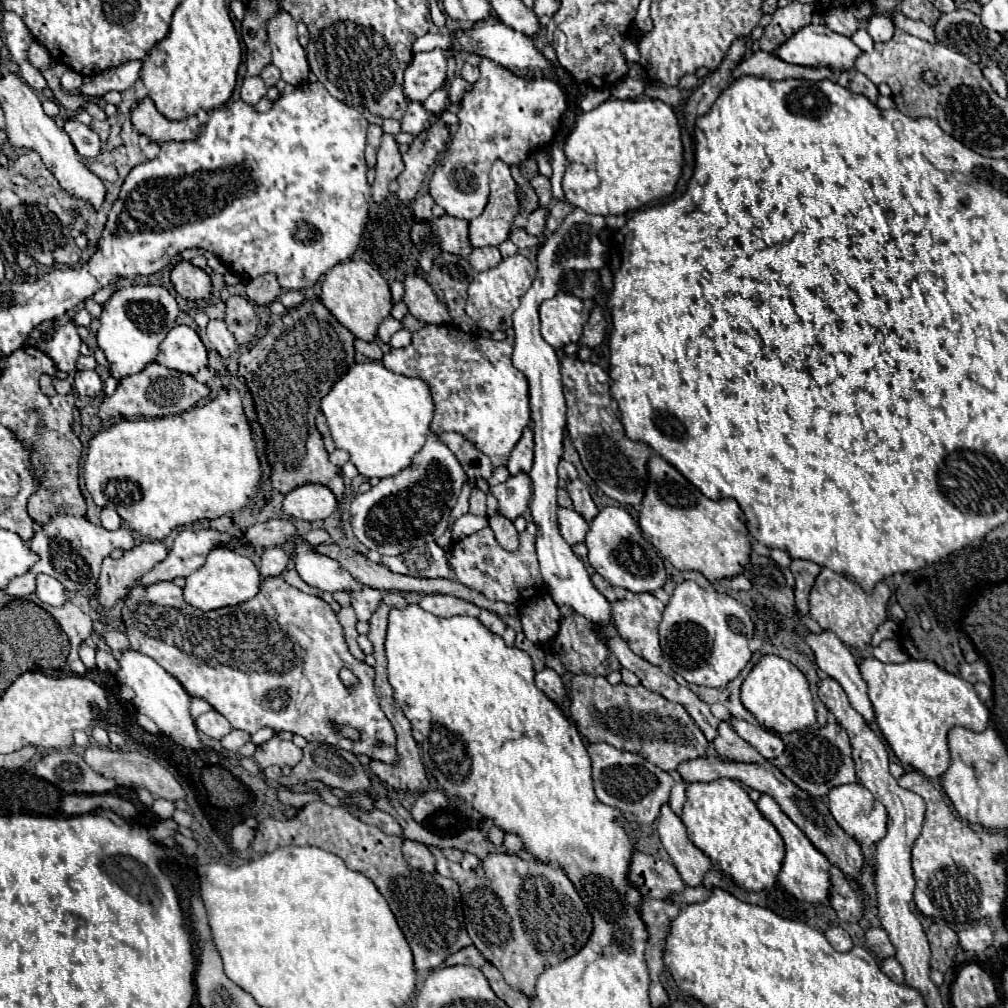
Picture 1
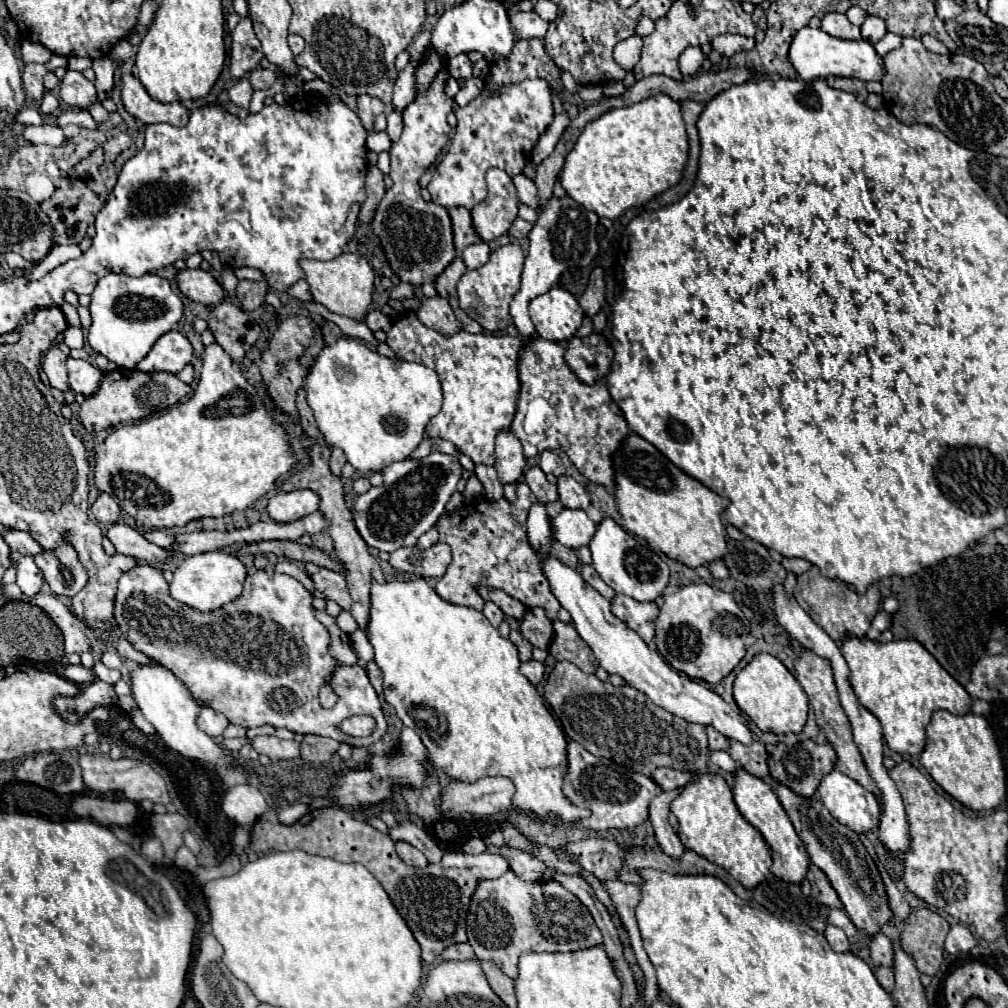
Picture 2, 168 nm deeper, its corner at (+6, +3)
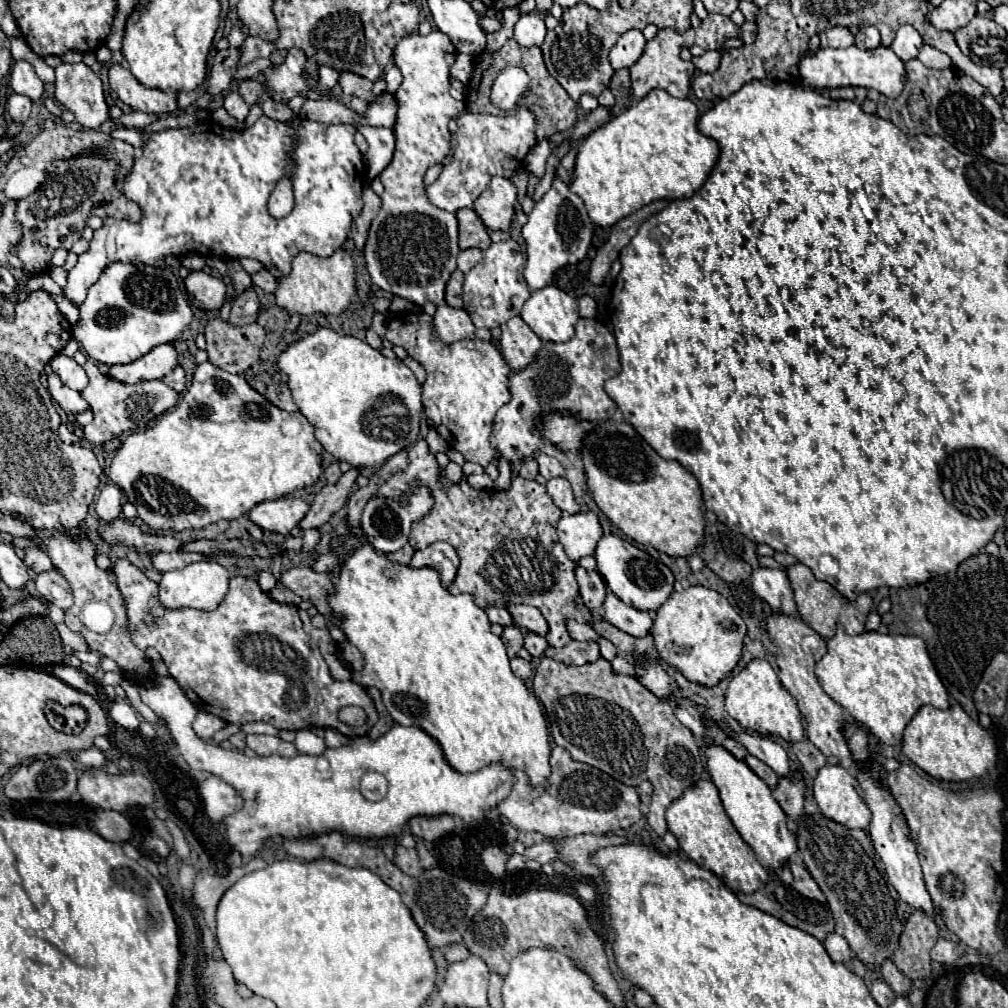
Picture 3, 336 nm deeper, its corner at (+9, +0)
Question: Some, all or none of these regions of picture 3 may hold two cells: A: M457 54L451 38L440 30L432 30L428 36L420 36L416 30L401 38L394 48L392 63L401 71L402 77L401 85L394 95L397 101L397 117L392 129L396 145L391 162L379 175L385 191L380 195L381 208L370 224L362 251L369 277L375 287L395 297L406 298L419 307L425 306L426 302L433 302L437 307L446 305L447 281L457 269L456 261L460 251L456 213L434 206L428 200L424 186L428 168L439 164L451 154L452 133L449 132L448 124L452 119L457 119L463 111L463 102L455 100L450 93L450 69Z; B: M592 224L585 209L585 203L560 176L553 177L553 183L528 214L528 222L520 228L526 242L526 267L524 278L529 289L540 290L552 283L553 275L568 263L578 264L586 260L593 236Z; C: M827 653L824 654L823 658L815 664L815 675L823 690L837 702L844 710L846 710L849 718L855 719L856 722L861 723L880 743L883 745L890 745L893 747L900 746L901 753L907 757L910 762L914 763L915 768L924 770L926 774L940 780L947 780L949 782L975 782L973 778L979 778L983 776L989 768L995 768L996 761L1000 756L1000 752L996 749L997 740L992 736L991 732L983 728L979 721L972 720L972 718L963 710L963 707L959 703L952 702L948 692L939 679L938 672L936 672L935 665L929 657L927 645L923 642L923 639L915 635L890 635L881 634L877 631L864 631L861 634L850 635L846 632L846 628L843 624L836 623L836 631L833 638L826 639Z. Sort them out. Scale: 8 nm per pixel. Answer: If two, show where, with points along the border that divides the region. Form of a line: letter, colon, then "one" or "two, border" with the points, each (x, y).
A: one
B: one
C: two, border (951, 701), (945, 709), (924, 704), (912, 716), (904, 728), (900, 745)

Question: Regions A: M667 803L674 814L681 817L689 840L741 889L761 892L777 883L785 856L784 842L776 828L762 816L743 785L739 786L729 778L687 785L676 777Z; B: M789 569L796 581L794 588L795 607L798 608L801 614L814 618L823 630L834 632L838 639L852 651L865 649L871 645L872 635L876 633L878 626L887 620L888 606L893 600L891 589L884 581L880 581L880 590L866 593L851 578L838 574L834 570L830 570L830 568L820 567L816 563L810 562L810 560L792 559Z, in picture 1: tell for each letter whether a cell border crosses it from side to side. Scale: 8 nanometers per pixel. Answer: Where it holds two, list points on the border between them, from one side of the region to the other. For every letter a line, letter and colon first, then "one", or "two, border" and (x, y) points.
A: two, border (687, 785), (685, 801), (681, 816)
B: two, border (821, 567), (807, 596), (809, 614)

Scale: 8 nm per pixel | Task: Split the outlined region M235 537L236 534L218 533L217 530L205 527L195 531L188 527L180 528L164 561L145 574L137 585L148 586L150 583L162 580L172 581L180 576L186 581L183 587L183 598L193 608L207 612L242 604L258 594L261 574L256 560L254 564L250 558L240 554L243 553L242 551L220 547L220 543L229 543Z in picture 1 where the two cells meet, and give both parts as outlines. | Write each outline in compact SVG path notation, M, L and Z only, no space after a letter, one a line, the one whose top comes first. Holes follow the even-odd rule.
M188 527L180 528L164 561L145 574L137 585L148 586L162 580L172 581L179 576L186 578L202 566L208 553L220 547L220 543L229 543L235 537L236 534L218 533L217 530L205 527L195 531Z
M226 547L214 548L208 553L202 566L185 578L186 585L183 587L185 602L193 608L207 612L217 608L237 606L254 598L255 594L258 594L261 583L259 567L256 560L254 564L250 558L240 553L243 552Z

